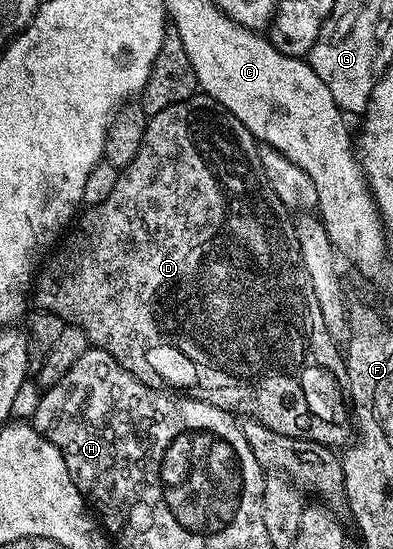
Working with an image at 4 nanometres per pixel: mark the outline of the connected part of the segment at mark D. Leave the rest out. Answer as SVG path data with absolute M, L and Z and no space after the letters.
M194 94L190 100L175 102L175 106L167 106L167 110L159 110L154 116L148 117L137 153L127 167L120 169L115 190L111 190L103 202L86 207L76 217L59 247L48 257L49 265L47 260L40 269L35 280L36 307L42 312L59 314L59 318L63 318L70 328L83 330L92 347L111 354L111 358L115 358L123 370L139 378L139 382L149 388L168 390L173 394L184 394L191 400L214 404L217 408L258 420L279 434L308 437L328 448L344 449L350 443L351 436L345 432L321 432L320 422L313 420L309 424L309 416L305 413L305 407L309 404L310 410L317 412L319 419L331 419L333 411L341 404L341 396L343 400L343 390L349 387L349 379L342 349L337 349L337 340L330 332L330 323L325 320L319 301L315 298L311 274L304 265L300 243L296 241L289 214L290 209L269 183L261 164L258 141L247 130L247 126L243 126L243 122L227 111L218 100L212 100L204 94Z

